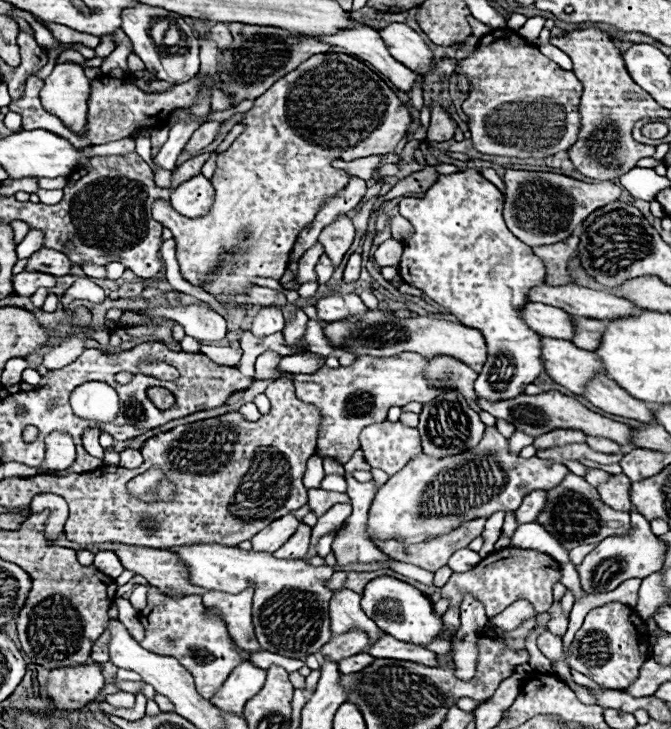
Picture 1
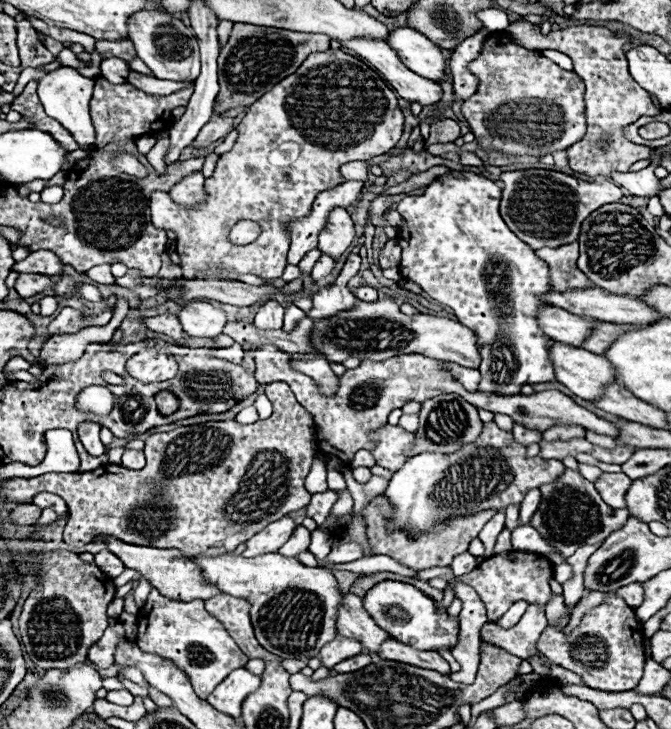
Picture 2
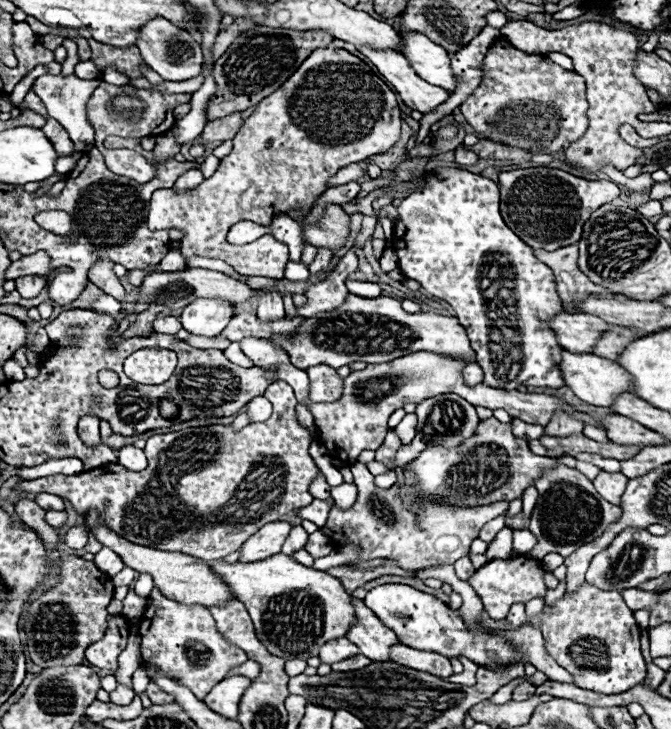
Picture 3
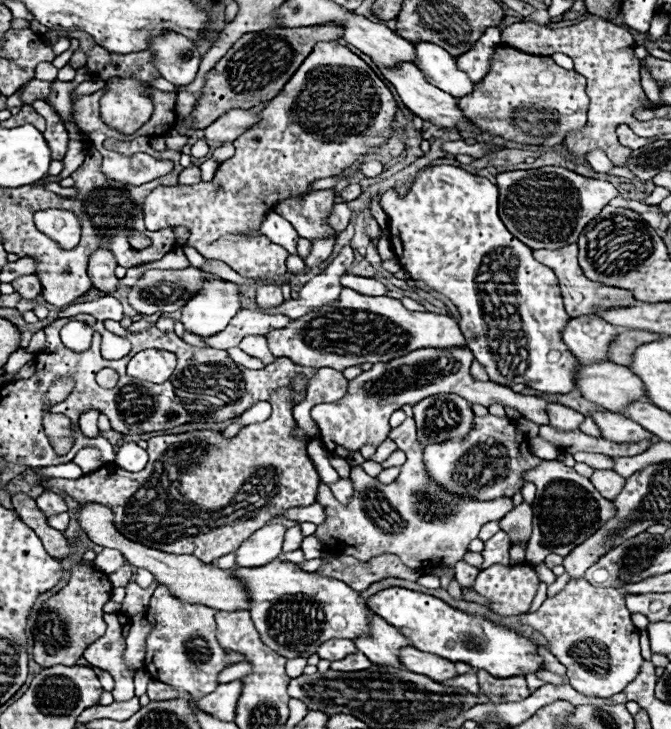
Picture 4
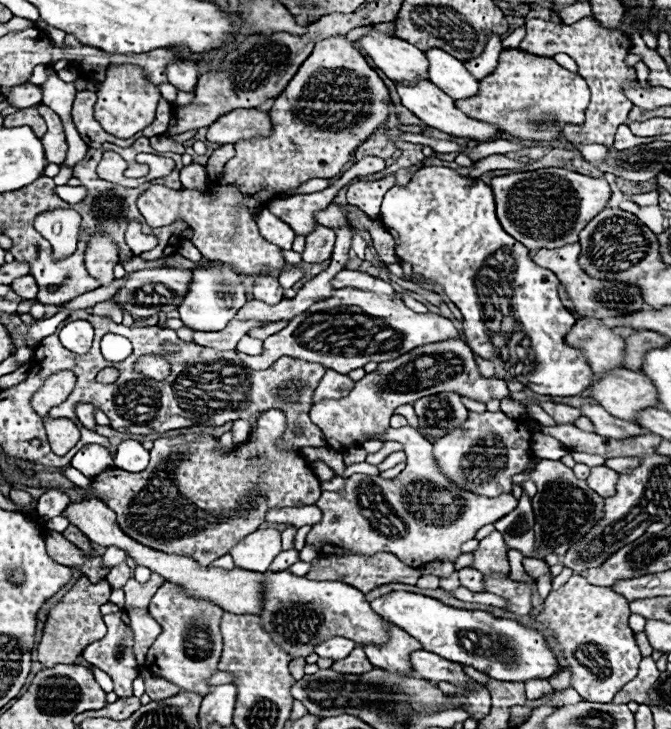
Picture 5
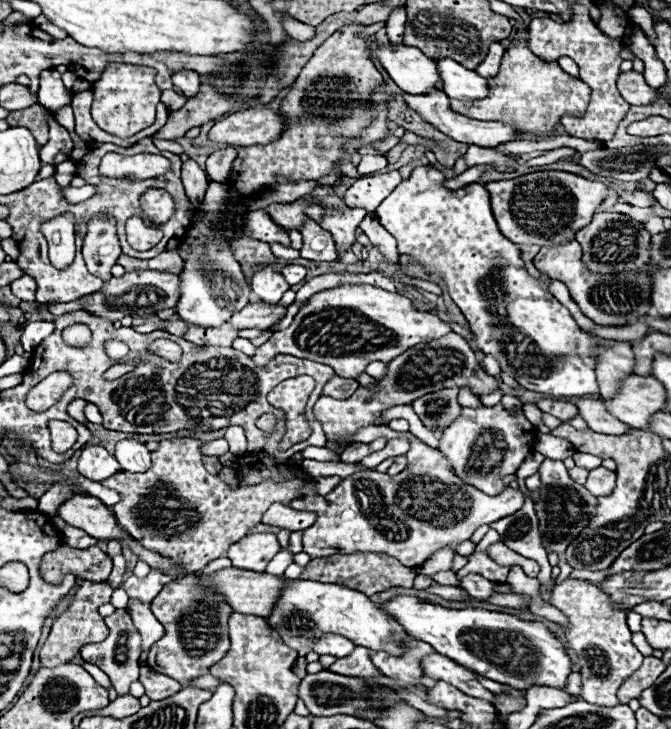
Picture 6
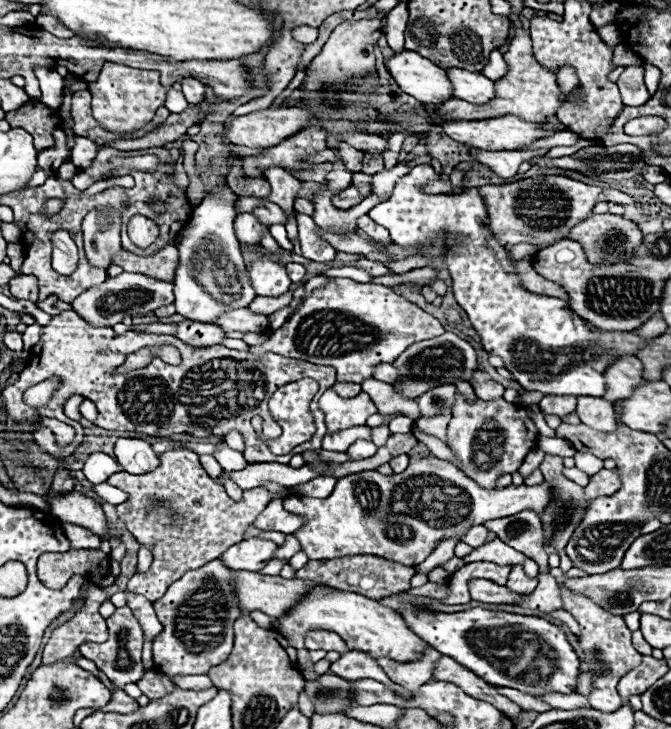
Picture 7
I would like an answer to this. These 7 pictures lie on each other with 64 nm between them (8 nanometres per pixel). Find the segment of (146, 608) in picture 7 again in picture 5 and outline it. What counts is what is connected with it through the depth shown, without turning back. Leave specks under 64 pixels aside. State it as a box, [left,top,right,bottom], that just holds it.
[130,610,160,666]

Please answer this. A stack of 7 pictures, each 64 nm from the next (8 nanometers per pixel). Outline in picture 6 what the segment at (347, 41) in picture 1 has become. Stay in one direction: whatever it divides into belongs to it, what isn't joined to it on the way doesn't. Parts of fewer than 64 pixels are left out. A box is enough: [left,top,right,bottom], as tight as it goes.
[404,90,522,148]

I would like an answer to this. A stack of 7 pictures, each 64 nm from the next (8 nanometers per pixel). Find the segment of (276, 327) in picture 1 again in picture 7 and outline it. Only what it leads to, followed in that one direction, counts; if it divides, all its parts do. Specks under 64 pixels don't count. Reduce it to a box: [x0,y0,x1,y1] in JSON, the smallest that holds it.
[250,258,286,296]

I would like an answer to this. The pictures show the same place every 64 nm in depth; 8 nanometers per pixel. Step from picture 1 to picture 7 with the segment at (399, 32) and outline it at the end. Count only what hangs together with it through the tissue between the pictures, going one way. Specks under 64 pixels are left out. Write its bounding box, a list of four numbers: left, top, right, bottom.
[444,68,494,104]

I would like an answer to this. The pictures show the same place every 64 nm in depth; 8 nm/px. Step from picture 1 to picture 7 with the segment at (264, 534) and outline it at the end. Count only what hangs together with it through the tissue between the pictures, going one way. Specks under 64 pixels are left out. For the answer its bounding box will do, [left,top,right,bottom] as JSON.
[220,538,278,570]

